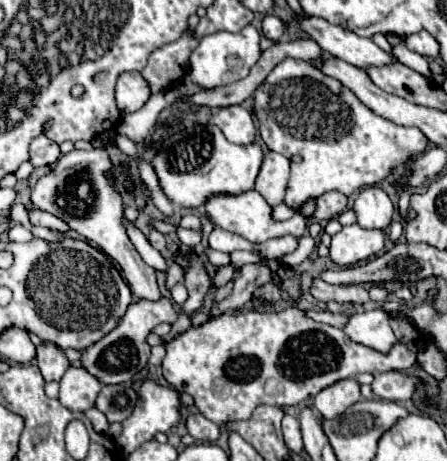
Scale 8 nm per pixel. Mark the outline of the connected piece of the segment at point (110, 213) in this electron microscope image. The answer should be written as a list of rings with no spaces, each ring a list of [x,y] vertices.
[[[103,148],[71,150],[55,162],[49,174],[37,180],[35,188],[31,190],[31,202],[35,208],[61,218],[71,230],[81,234],[85,240],[95,242],[107,256],[111,256],[123,268],[123,278],[129,282],[135,296],[157,300],[161,292],[155,282],[155,270],[147,266],[143,258],[139,258],[139,252],[127,238],[123,198],[117,188],[117,180],[107,176],[111,174],[111,166],[113,162]]]

